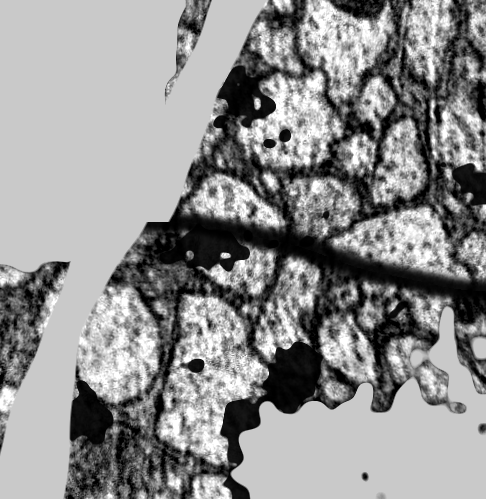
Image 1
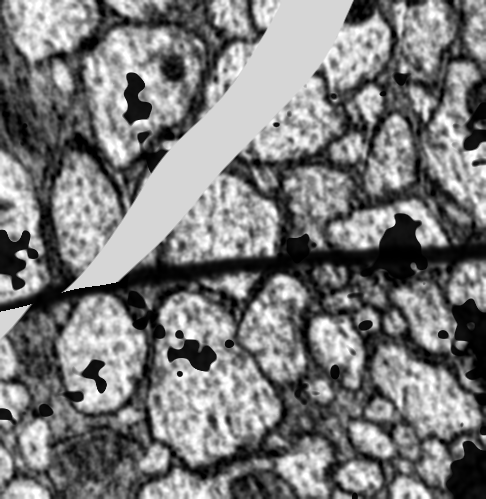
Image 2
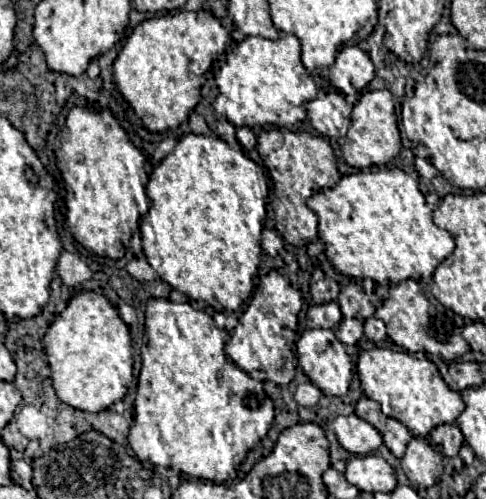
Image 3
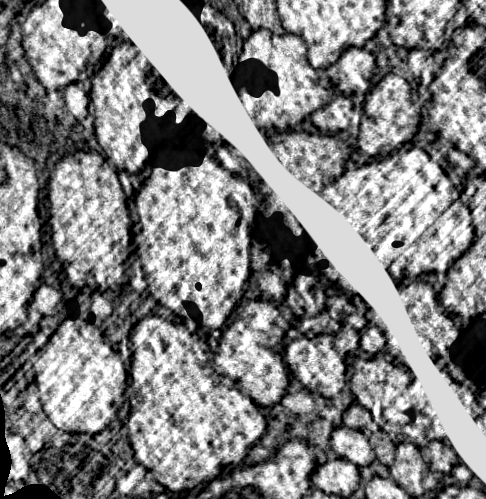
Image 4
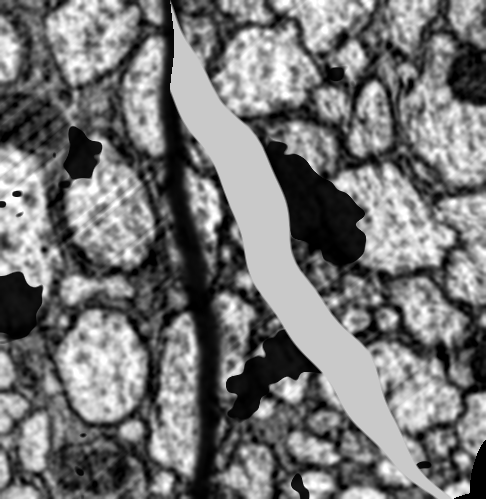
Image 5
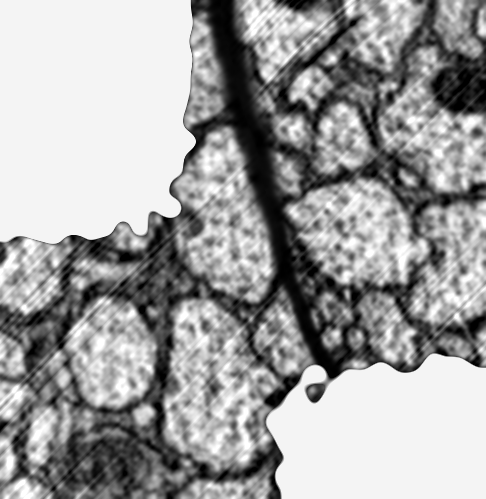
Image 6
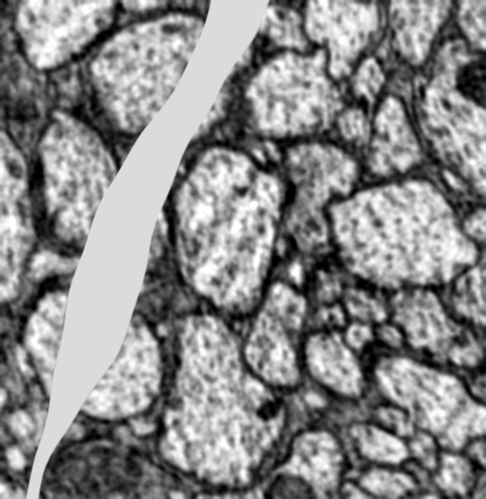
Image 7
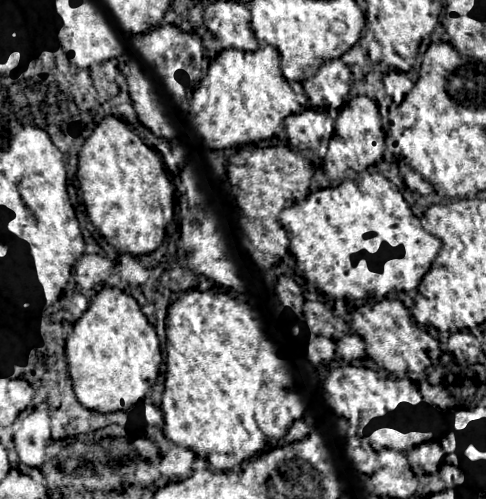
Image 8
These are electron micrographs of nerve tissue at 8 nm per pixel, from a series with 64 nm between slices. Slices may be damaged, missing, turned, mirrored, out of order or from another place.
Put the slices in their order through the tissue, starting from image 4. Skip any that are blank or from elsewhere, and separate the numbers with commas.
4, 2, 8, 5, 6, 7, 1, 3

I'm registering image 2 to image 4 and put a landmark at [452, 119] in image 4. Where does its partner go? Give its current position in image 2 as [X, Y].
[450, 165]

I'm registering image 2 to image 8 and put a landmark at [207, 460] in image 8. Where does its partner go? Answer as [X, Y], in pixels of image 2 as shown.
[183, 459]

